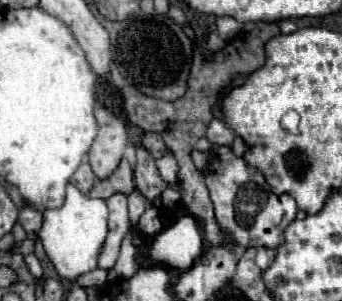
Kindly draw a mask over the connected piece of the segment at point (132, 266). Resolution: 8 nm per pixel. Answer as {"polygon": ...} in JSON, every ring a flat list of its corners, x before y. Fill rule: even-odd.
{"polygon":[[131,229,121,243,121,253,119,253,119,259,117,259,115,267,109,269,109,275,107,275,109,283,119,281,119,279,129,279,137,271,135,253,137,253,137,247,133,245,133,229]]}

